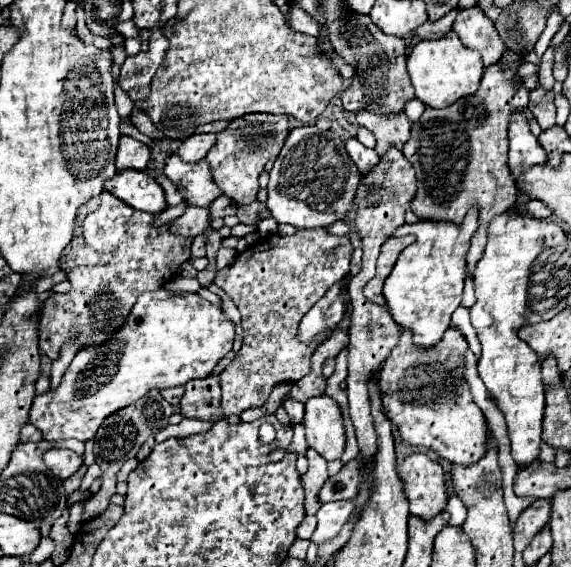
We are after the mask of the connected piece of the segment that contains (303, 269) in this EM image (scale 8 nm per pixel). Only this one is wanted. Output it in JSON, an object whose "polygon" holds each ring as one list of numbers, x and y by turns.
{"polygon":[[298,229,290,237,268,235,258,239,258,243,240,253,232,265,218,271,214,281,238,305,244,329,242,349,236,353,234,361,220,375,222,411,226,417,240,415,250,407,260,407,278,383,296,383,310,373,310,359,316,347,322,345,330,335,318,335,312,337,308,343,302,343,298,339,298,323,306,315,306,309,310,309,310,305,314,305,326,295,326,289,330,289,330,285,334,285,336,281,340,281,350,273,352,251,354,247,348,237,330,235,326,229]]}

